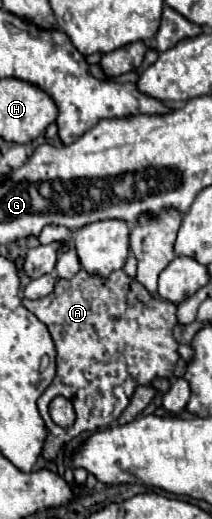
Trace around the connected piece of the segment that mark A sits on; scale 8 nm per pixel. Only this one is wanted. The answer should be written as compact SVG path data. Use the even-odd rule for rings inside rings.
M79 270L71 280L59 280L49 296L41 300L23 298L23 306L49 328L57 348L57 374L37 402L39 414L49 428L41 452L45 462L55 462L61 448L81 432L93 432L117 422L135 388L149 386L157 378L171 378L181 358L173 336L177 306L151 296L123 270L105 280ZM61 384L67 388L61 388ZM57 396L67 398L75 408L77 420L71 428L57 426L49 416L49 404Z

